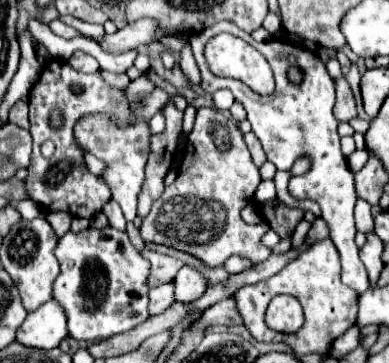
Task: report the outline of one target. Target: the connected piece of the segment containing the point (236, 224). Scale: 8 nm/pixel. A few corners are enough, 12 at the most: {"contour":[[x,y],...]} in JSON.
{"contour":[[202,107],[146,243],[270,257],[246,225],[260,171],[236,123]]}

